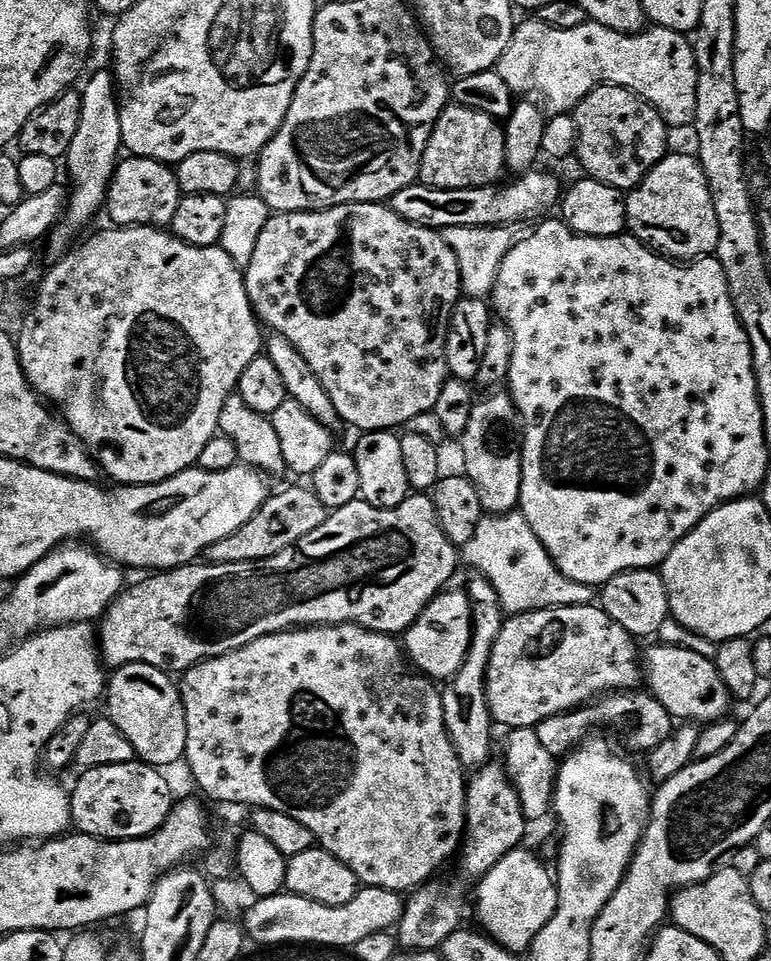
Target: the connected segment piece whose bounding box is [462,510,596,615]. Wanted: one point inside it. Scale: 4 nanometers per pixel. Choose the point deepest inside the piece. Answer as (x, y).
(504, 549)

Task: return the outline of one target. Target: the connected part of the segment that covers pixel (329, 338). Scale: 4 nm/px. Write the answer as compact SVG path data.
M387 203L379 204L339 204L333 208L324 208L320 212L282 212L273 214L266 222L266 230L258 237L258 247L254 249L254 262L244 272L246 294L256 312L261 325L272 327L271 331L284 340L288 340L310 362L310 370L318 374L318 382L322 382L322 390L330 394L330 402L334 402L334 410L338 410L341 421L352 428L360 428L365 432L386 432L400 430L418 414L426 414L435 409L438 394L442 394L442 386L450 379L446 362L446 334L448 319L452 317L452 307L462 299L458 258L454 258L454 250L446 246L443 235L435 228L418 226L406 218L402 218Z

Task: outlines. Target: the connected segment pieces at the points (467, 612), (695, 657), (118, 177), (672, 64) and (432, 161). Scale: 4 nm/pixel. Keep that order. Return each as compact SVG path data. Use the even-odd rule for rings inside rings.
M445 590L424 607L420 617L403 633L402 647L407 659L423 675L436 682L447 682L464 665L472 645L472 611L467 591Z
M657 643L648 653L643 653L642 668L646 673L646 684L651 695L656 697L670 715L680 722L691 722L697 726L707 726L725 719L728 707L734 704L732 695L726 690L726 682L716 669L715 659L703 656L692 648L677 644Z
M129 155L127 159L121 159L117 163L108 184L106 213L112 219L111 223L122 228L151 226L167 229L182 199L175 167L154 158Z
M531 18L525 24L515 25L510 46L502 54L502 58L494 71L510 86L513 94L530 94L544 99L543 107L552 114L572 114L594 89L602 84L613 84L619 88L628 88L636 96L641 96L645 102L656 109L669 129L684 128L693 123L696 118L696 103L698 102L698 66L694 58L692 40L685 33L657 28L645 27L643 32L635 32L633 36L618 34L618 30L610 30L601 24L591 22L575 26L574 29L556 29L546 25L537 18Z
M457 104L445 108L430 134L430 142L426 142L426 150L420 163L419 183L438 190L486 188L495 185L501 179L499 176L505 175L505 172L504 129L501 121L490 118L490 114L482 114L478 110L470 110Z

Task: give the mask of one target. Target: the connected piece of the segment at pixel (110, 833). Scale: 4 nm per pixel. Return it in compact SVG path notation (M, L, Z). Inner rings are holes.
M133 762L122 766L98 766L79 773L76 785L71 785L72 822L77 833L97 836L99 840L137 840L157 832L170 814L174 797L163 771L150 764Z

